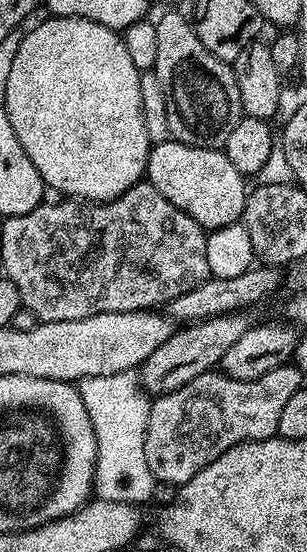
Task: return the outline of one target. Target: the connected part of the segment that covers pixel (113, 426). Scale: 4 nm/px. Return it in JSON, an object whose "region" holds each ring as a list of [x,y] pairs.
{"region":[[[123,376],[81,378],[70,385],[86,418],[92,441],[92,463],[87,488],[92,496],[106,500],[146,500],[157,477],[145,462],[146,403],[140,402],[127,389]]]}

